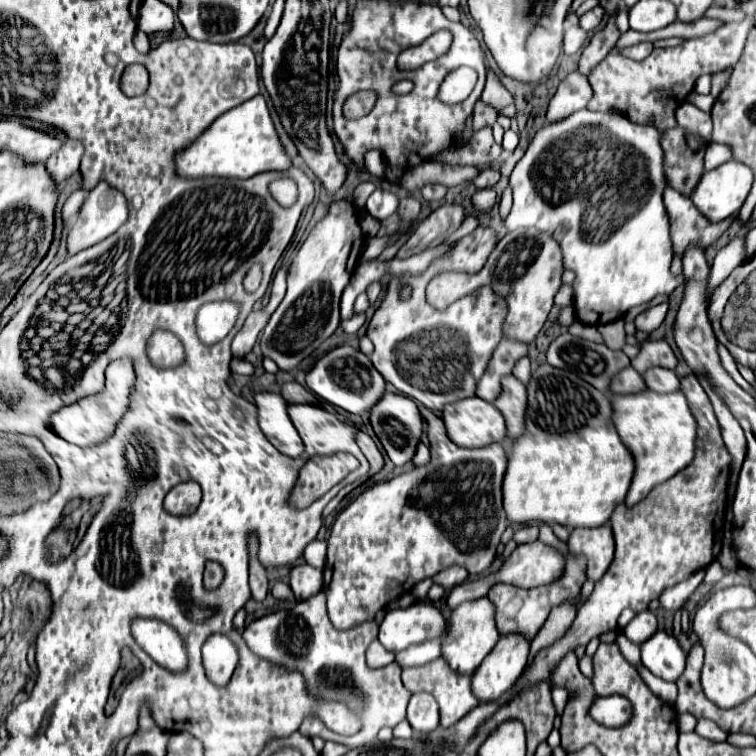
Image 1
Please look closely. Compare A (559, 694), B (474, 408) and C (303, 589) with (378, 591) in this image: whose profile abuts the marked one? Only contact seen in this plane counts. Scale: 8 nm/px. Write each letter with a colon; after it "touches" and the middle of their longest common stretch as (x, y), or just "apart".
A: apart
B: touches (464, 446)
C: touches (322, 579)

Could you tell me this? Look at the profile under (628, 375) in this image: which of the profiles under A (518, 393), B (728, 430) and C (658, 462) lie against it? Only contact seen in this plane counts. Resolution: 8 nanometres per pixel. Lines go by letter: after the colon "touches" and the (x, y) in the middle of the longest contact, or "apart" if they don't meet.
A: apart
B: apart
C: touches (629, 394)

